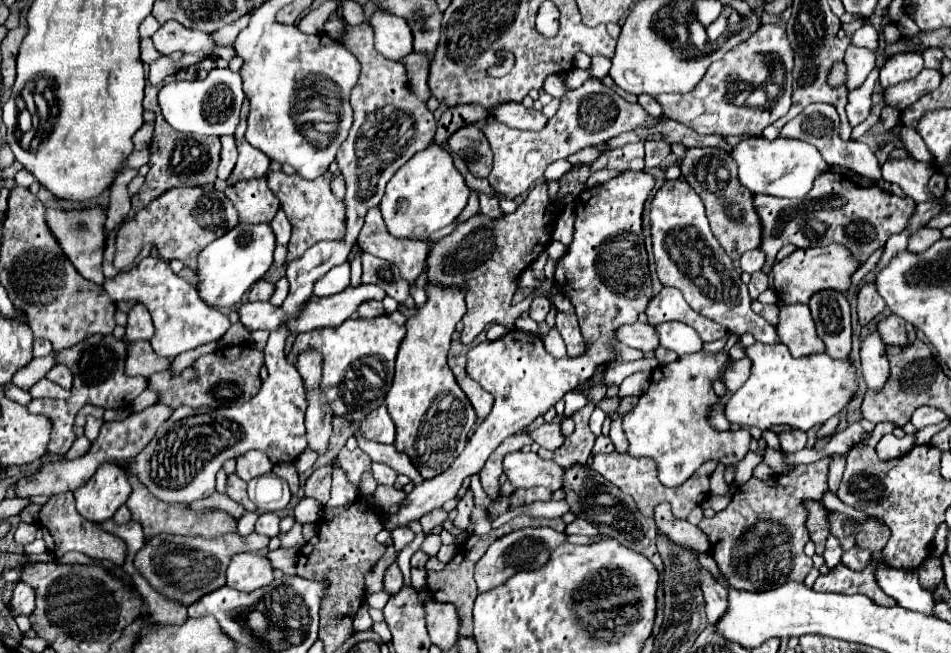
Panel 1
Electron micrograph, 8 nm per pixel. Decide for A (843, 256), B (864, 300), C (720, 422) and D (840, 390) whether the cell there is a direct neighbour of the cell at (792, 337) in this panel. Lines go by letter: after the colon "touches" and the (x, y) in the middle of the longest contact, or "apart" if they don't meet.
A: touches (791, 304)
B: apart
C: apart
D: touches (798, 357)

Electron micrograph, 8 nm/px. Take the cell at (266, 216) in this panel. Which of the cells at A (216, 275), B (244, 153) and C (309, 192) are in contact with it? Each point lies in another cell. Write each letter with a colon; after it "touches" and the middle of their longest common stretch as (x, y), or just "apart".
A: touches (254, 224)
B: touches (245, 180)
C: touches (272, 191)

